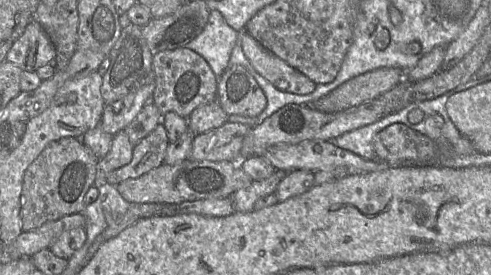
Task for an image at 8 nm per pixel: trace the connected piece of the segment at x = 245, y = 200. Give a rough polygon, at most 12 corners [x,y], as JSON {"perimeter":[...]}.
{"perimeter":[[287,172],[253,181],[231,198],[234,211],[253,211],[257,200],[275,192]]}

